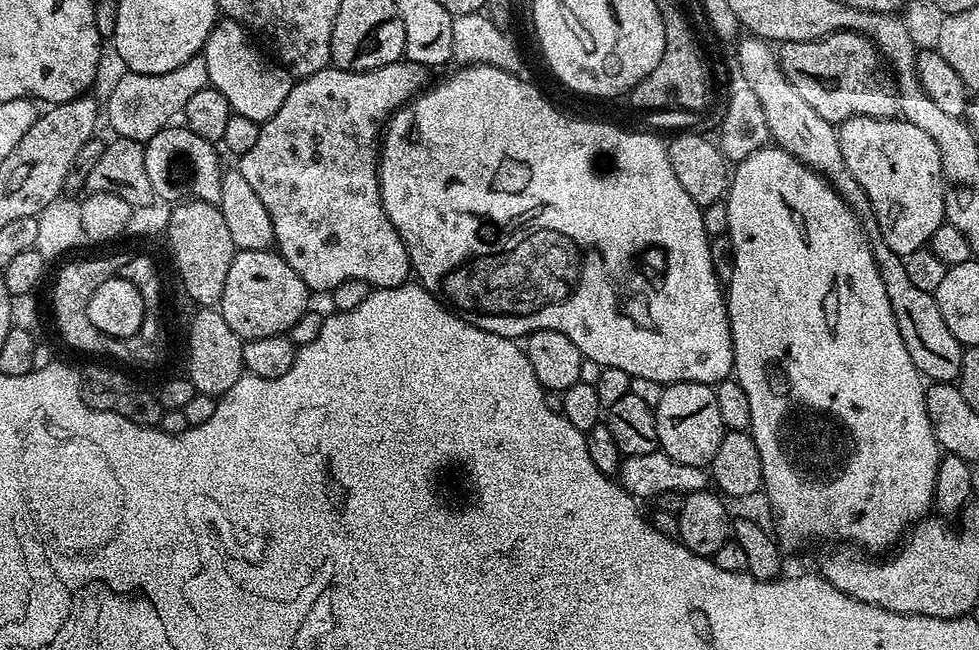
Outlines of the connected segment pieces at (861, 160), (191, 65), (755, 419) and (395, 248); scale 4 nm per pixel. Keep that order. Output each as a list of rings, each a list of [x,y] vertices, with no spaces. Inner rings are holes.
[[[851,116],[839,125],[838,131],[842,158],[846,158],[850,174],[854,174],[858,186],[862,186],[882,230],[882,238],[886,238],[886,246],[903,257],[925,247],[940,229],[940,225],[945,223],[944,171],[934,138],[930,138],[926,130],[918,130],[918,126],[903,118],[879,120],[869,116]]]
[[[203,55],[192,56],[180,67],[160,75],[142,75],[125,71],[115,82],[108,102],[104,104],[104,116],[107,116],[111,128],[117,137],[147,143],[160,129],[169,125],[170,118],[184,110],[191,95],[209,87],[209,72],[206,70]]]
[[[775,146],[759,148],[735,165],[730,176],[726,203],[729,210],[726,236],[727,239],[732,239],[730,263],[733,266],[733,278],[726,284],[726,303],[728,325],[732,327],[734,378],[750,398],[750,435],[762,458],[762,492],[763,495],[768,495],[768,504],[776,519],[774,532],[779,543],[785,549],[796,548],[803,540],[849,540],[850,543],[857,544],[860,547],[857,549],[860,550],[888,548],[896,543],[899,545],[905,533],[925,519],[933,507],[942,449],[934,438],[934,430],[926,414],[925,381],[906,350],[906,342],[902,342],[902,334],[898,334],[898,322],[894,318],[886,286],[856,215],[846,207],[844,199],[823,176],[810,171]]]
[[[401,58],[393,64],[384,65],[368,72],[348,72],[346,69],[329,66],[323,68],[318,74],[297,79],[292,85],[290,94],[286,94],[286,102],[282,102],[282,106],[278,106],[275,114],[259,125],[260,133],[257,134],[256,141],[249,146],[248,153],[238,163],[241,174],[245,176],[251,189],[257,194],[259,201],[262,202],[270,216],[275,236],[274,244],[279,255],[283,256],[285,262],[294,270],[294,274],[298,274],[298,278],[302,278],[302,282],[313,293],[327,293],[334,286],[338,286],[338,282],[346,282],[350,278],[365,280],[373,289],[396,288],[409,279],[410,265],[404,240],[390,222],[390,218],[382,206],[378,175],[378,145],[381,143],[382,129],[385,127],[386,121],[397,108],[405,102],[411,101],[429,83],[428,76],[430,76],[429,69]]]

